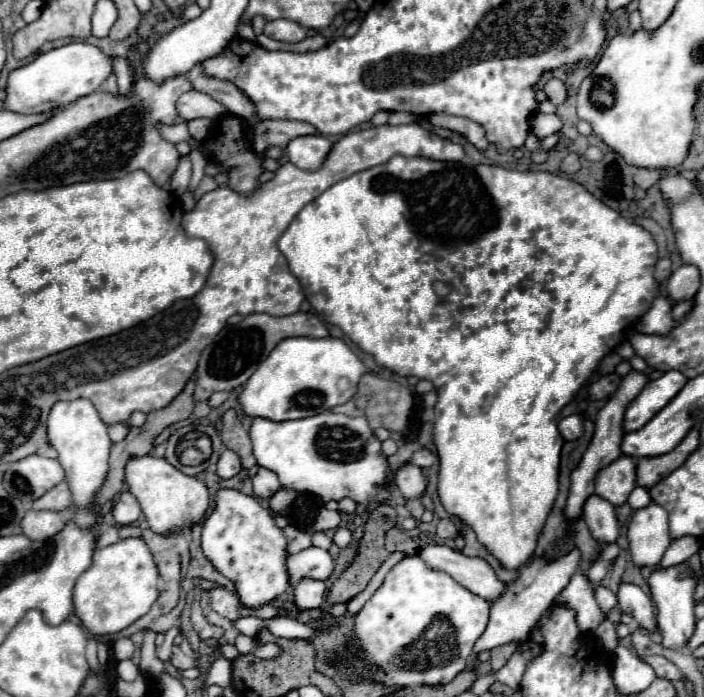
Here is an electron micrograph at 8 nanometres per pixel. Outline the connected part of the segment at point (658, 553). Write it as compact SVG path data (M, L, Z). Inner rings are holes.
M650 503L648 507L634 513L628 525L628 543L632 563L638 569L658 567L670 541L672 539L668 537L668 513L662 507Z

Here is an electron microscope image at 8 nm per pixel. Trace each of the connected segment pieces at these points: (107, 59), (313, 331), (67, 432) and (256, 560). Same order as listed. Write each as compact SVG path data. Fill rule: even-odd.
M74 41L60 49L50 49L38 55L32 63L12 71L8 77L8 87L6 87L8 97L4 107L18 113L42 113L54 107L66 107L78 101L80 97L96 93L102 81L106 81L112 71L114 71L114 57L102 53L102 49L90 43Z
M254 313L244 317L234 327L224 327L212 345L208 345L200 357L198 371L196 371L196 401L208 401L212 393L216 391L232 391L248 381L248 377L254 373L254 369L266 359L266 355L288 337L328 337L328 327L318 315L314 313L294 313L286 317L270 317L266 313Z
M88 399L58 401L48 415L48 439L58 451L58 461L66 471L66 483L72 493L72 521L80 529L94 529L102 523L102 513L98 511L96 495L102 489L108 475L108 457L112 441L108 429L102 423L98 411Z
M236 489L218 491L216 507L204 521L202 549L222 575L234 579L236 593L248 609L268 605L290 587L284 569L286 539L282 529L276 527L270 509L264 509L254 497L242 495Z

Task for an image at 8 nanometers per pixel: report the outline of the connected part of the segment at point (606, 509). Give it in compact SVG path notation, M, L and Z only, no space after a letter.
M592 495L584 503L584 521L598 543L614 543L618 537L618 521L614 507L602 497Z

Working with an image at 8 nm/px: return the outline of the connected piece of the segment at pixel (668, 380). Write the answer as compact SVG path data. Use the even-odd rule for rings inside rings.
M668 371L660 379L646 383L640 395L626 407L622 421L624 433L644 427L672 397L676 397L676 393L686 385L686 381L688 379L682 373Z

